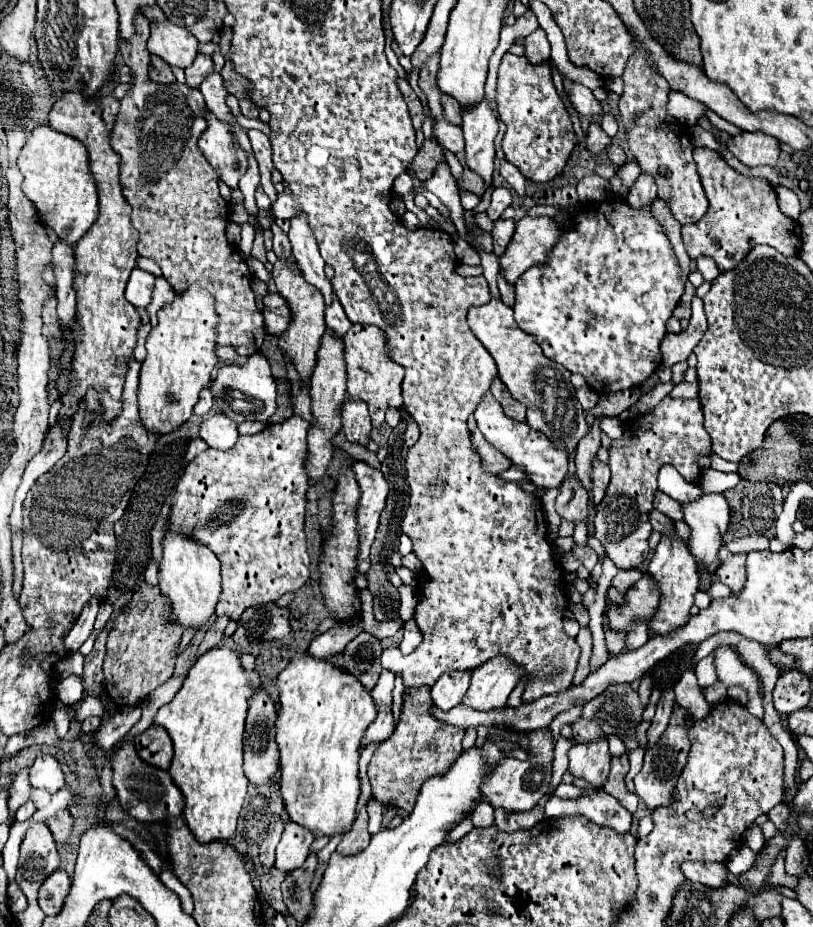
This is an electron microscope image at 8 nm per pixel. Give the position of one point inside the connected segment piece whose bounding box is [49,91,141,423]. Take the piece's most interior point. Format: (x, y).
(104, 258)

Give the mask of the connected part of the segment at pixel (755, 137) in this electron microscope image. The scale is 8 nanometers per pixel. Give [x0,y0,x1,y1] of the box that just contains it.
[727,133,779,167]

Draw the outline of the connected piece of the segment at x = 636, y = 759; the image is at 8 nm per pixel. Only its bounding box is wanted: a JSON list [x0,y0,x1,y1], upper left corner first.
[625,748,645,792]

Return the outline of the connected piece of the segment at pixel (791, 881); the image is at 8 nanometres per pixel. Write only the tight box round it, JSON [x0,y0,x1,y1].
[767,849,795,887]

